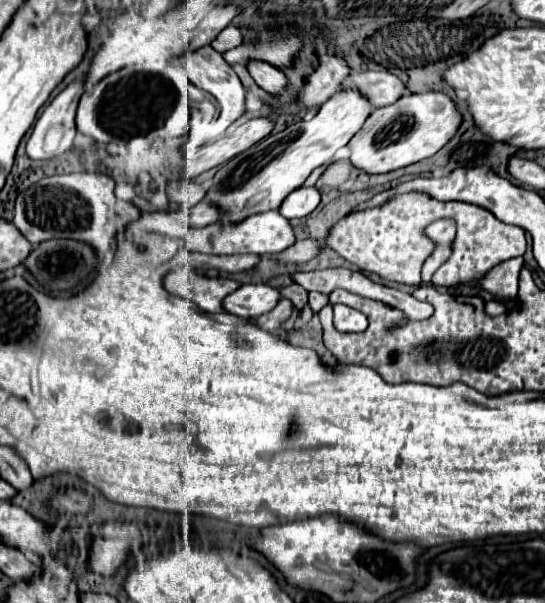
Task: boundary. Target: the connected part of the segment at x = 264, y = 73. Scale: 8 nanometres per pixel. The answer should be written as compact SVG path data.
M249 61L247 69L249 69L251 77L255 79L255 83L269 93L279 93L287 83L285 75L279 69L275 69L273 65L267 65L263 61Z

